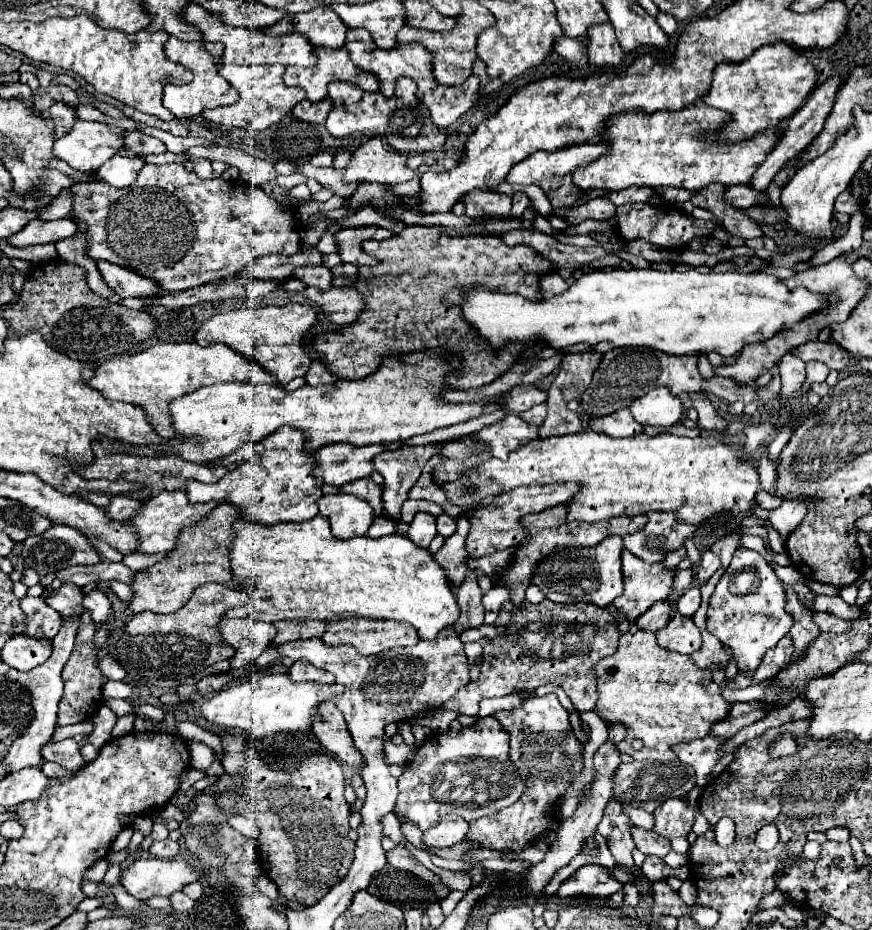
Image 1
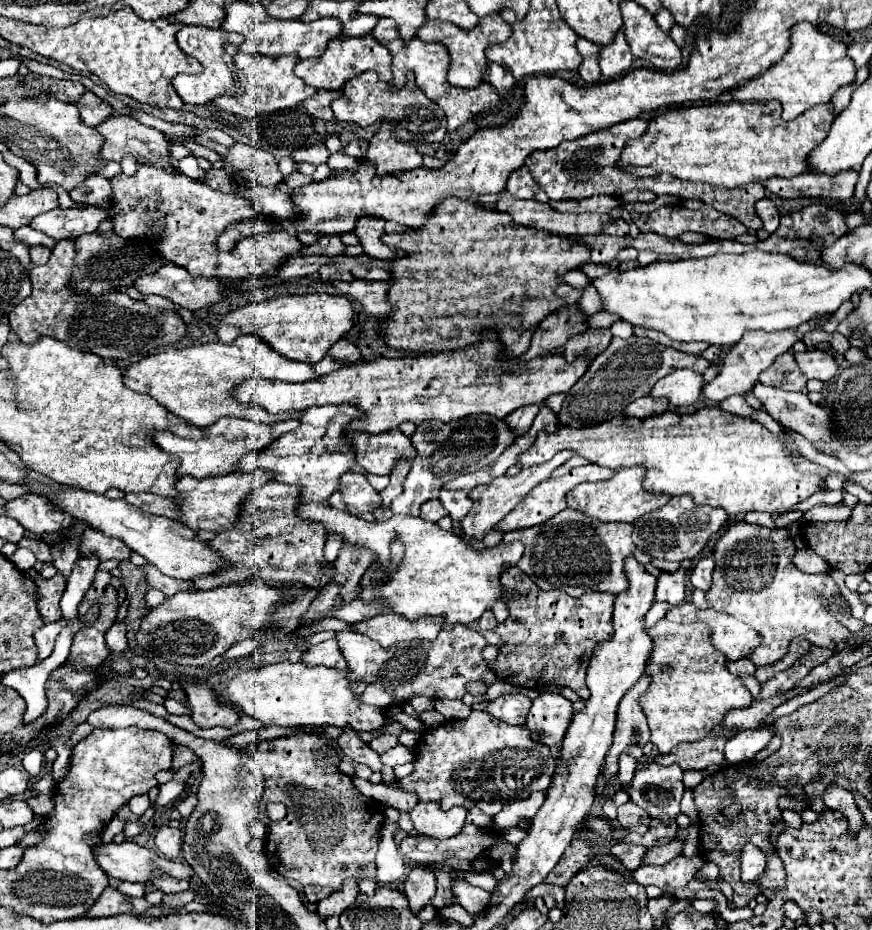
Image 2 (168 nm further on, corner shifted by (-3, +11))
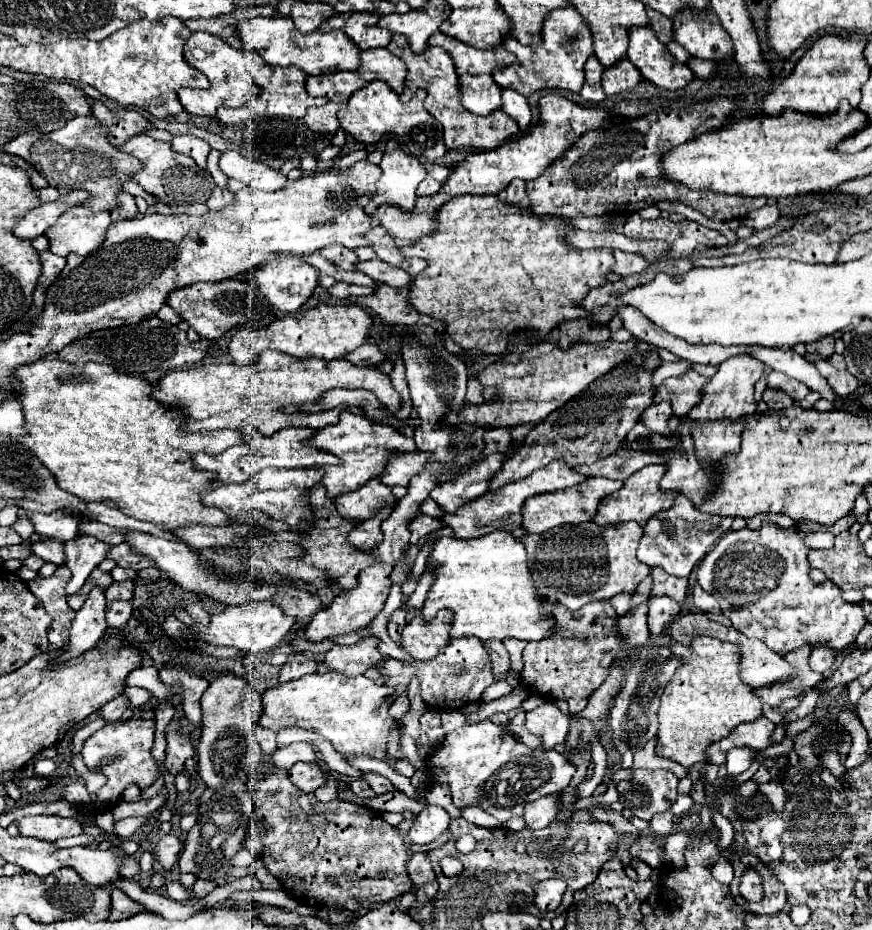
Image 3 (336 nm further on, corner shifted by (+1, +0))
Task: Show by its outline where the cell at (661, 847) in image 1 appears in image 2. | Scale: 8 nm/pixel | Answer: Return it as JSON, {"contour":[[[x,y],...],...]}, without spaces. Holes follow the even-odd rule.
{"contour":[[[632,801],[618,807],[618,817],[616,819],[626,831],[636,831],[636,833],[644,835],[650,829],[648,813],[642,807],[638,807],[636,803],[632,803]]]}

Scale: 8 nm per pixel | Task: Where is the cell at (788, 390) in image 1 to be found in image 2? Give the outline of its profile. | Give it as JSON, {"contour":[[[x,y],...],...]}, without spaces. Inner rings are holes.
{"contour":[[[792,351],[796,365],[800,367],[800,371],[808,377],[808,379],[820,379],[820,381],[830,381],[838,375],[840,365],[836,363],[836,359],[832,359],[832,355],[826,355],[822,351],[804,351],[804,353],[796,353]]]}

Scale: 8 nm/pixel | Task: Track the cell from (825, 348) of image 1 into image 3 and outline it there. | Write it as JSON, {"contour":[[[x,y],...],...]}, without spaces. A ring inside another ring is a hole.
{"contour":[[[826,336],[824,340],[816,342],[816,352],[820,358],[828,358],[834,354],[834,336]]]}

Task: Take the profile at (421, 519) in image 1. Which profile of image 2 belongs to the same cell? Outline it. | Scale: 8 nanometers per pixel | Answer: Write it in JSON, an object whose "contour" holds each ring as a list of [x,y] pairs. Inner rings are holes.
{"contour":[[[438,499],[426,501],[420,509],[420,517],[428,519],[428,521],[440,521],[442,517],[446,517],[446,509],[442,507],[442,503]]]}

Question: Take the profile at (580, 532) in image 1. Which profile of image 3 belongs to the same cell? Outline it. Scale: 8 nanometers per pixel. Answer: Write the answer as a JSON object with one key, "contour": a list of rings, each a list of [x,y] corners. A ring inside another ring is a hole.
{"contour":[[[650,464],[650,466],[644,466],[642,470],[634,472],[620,490],[616,490],[614,494],[606,496],[600,506],[598,506],[598,514],[594,516],[594,522],[596,524],[604,524],[604,526],[612,526],[612,524],[622,524],[622,522],[628,522],[628,520],[636,520],[640,526],[646,526],[646,522],[672,506],[672,500],[676,498],[676,492],[674,490],[662,490],[660,488],[660,480],[662,476],[666,474],[666,464]]]}

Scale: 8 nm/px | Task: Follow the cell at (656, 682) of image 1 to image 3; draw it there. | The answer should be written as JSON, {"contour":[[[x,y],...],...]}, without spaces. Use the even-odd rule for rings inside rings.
{"contour":[[[696,636],[696,640],[692,642],[692,648],[684,648],[682,644],[676,644],[676,640],[672,640],[670,648],[676,652],[676,656],[680,656],[682,666],[680,666],[680,672],[676,672],[676,676],[666,686],[662,696],[662,704],[658,712],[660,728],[656,734],[658,736],[656,752],[664,758],[670,758],[682,764],[684,768],[690,768],[692,764],[706,762],[708,746],[726,738],[738,724],[758,720],[762,716],[762,700],[740,678],[740,650],[736,644],[722,642],[712,636],[700,636],[700,638]]]}

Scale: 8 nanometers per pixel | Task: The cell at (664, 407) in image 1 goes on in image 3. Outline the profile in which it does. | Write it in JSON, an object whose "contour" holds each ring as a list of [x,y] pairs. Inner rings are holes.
{"contour":[[[690,368],[678,378],[664,380],[664,384],[654,394],[654,402],[668,400],[672,404],[674,414],[682,418],[702,400],[704,394],[702,388],[704,388],[704,378]]]}

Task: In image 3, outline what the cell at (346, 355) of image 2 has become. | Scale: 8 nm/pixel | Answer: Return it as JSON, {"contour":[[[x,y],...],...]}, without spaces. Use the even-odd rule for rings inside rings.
{"contour":[[[362,344],[354,352],[350,352],[350,356],[346,356],[346,360],[352,360],[354,364],[382,364],[382,362],[386,362],[386,356],[382,354],[382,350],[376,344]]]}

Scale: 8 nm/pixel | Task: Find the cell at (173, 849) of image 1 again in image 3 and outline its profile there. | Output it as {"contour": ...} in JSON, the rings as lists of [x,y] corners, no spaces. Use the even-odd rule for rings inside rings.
{"contour":[[[172,834],[164,836],[164,838],[158,842],[154,854],[156,854],[156,858],[158,858],[158,862],[162,864],[164,870],[170,870],[170,868],[176,864],[178,854],[182,852],[182,846],[184,846],[184,844],[182,844],[176,836],[172,836]]]}

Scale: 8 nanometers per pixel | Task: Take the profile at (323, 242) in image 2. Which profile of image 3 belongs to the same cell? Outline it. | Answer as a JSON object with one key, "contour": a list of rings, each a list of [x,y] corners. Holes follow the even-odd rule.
{"contour":[[[332,244],[332,246],[324,248],[320,254],[322,254],[324,258],[332,260],[334,264],[338,264],[338,266],[344,268],[344,270],[356,270],[358,256],[354,254],[354,250],[348,250],[348,248],[340,246],[340,244]]]}

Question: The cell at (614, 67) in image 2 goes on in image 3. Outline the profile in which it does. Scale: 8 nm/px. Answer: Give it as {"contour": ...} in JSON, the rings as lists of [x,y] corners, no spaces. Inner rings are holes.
{"contour":[[[620,60],[612,68],[604,70],[604,76],[602,76],[602,88],[604,88],[604,92],[608,96],[620,94],[620,92],[628,92],[638,82],[642,82],[642,74],[628,60]]]}

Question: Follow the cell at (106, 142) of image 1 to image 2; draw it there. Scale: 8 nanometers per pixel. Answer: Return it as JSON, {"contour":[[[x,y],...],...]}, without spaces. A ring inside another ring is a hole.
{"contour":[[[110,115],[104,123],[96,125],[96,131],[104,137],[104,143],[100,147],[100,157],[104,161],[120,161],[122,155],[134,155],[138,159],[138,163],[164,165],[164,169],[174,169],[170,155],[168,155],[170,143],[158,129],[146,127],[128,115]]]}

